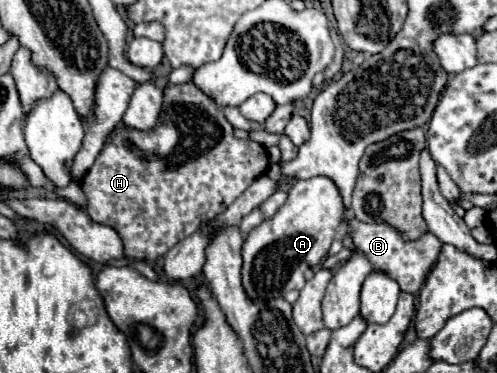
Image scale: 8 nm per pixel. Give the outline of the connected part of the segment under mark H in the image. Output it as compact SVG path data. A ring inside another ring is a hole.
M186 82L164 90L160 124L152 132L140 132L124 126L116 128L82 180L86 212L94 222L110 226L120 234L126 258L156 260L178 240L194 234L202 220L210 220L224 212L252 184L254 178L266 172L266 168L266 148L250 138L236 138L230 122L224 118L214 100L204 96L192 82Z

